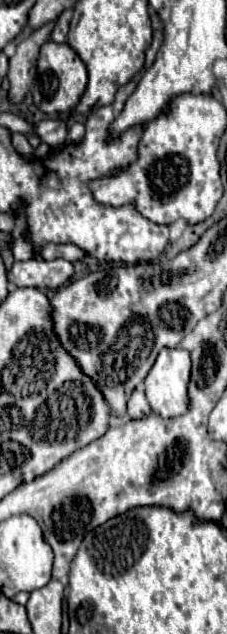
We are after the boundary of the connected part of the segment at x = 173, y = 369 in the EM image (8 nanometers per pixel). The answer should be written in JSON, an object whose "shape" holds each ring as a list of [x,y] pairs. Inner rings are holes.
{"shape":[[[162,348],[144,380],[150,408],[162,418],[184,414],[188,408],[188,380],[190,354],[182,348]]]}

